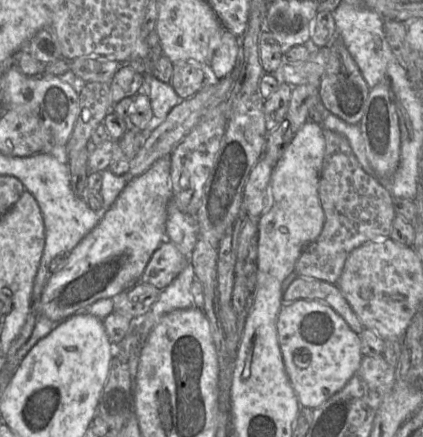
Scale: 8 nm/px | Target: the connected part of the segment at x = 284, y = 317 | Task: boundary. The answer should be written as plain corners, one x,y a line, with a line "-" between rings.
304,299
283,302
276,326
285,371
301,407
319,407
358,370
363,358
359,335
330,306

